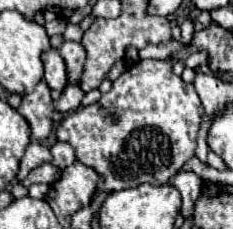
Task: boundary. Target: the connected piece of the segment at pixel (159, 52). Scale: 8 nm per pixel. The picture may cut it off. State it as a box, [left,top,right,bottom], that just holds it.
[138,40,180,60]

